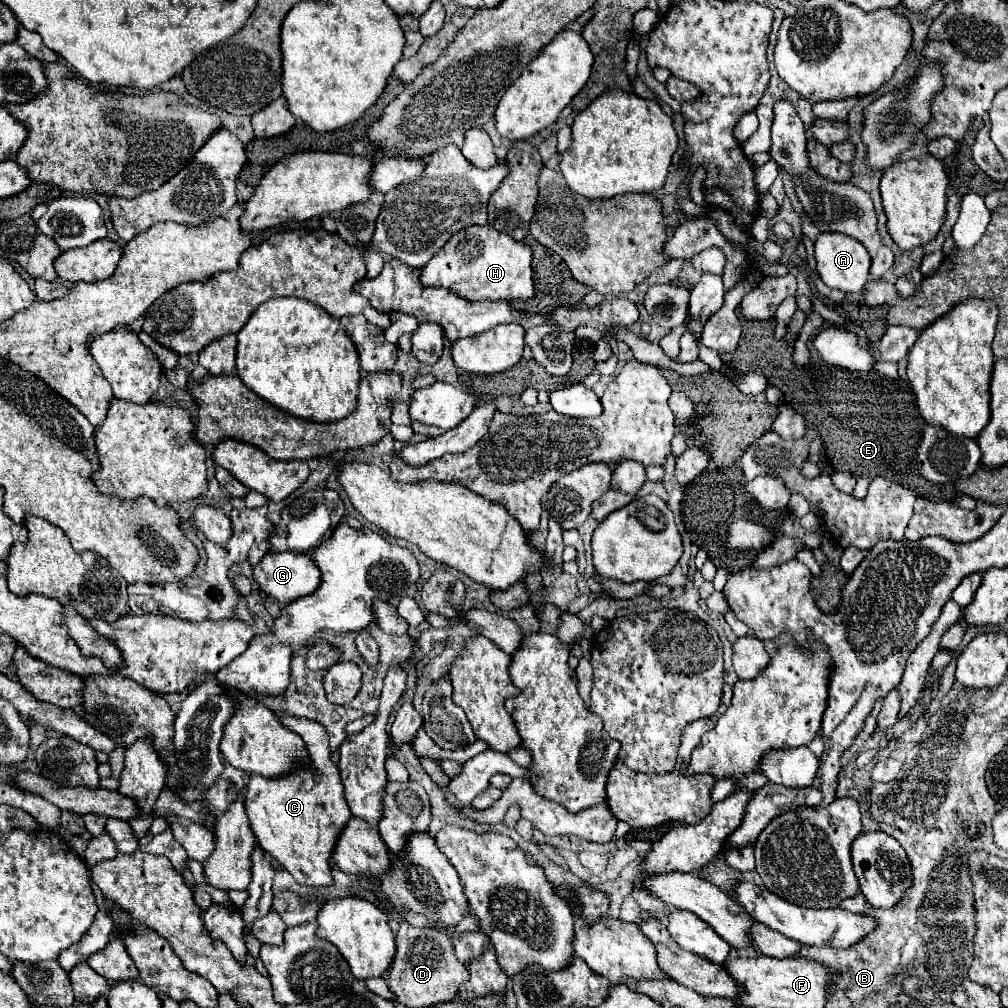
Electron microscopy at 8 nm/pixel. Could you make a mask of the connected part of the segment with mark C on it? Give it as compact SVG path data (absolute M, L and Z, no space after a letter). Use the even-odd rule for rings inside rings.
M275 711L275 715L285 727L303 737L311 767L301 767L275 779L249 775L249 783L245 789L245 809L253 833L257 837L257 843L261 843L261 847L273 859L277 859L277 863L285 867L299 885L333 885L329 857L337 835L351 817L351 811L343 797L343 783L337 765L331 761L329 735L325 727L317 721L283 715L279 711Z

